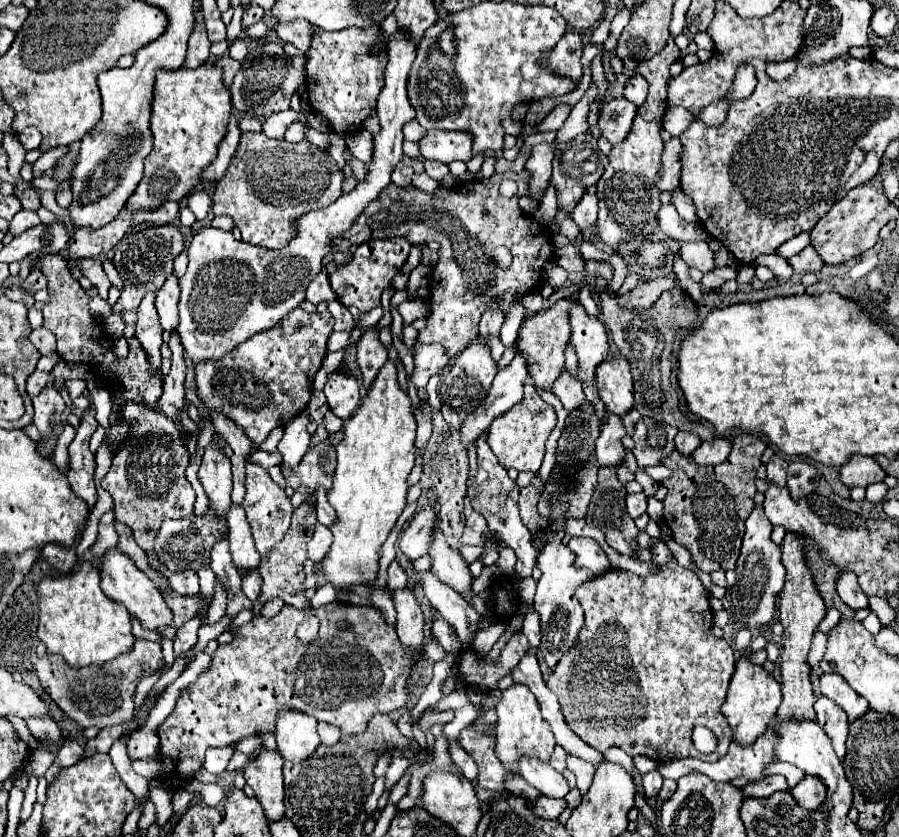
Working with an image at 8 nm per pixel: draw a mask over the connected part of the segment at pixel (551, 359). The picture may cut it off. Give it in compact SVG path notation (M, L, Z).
M572 295L562 297L556 301L554 307L544 309L534 317L526 317L522 321L522 327L518 333L518 353L522 353L526 357L528 371L530 371L534 385L548 389L548 391L552 389L552 383L558 379L560 371L564 369L564 349L570 339L570 325L568 325L570 323L570 317L568 317L570 299L574 299L574 297Z

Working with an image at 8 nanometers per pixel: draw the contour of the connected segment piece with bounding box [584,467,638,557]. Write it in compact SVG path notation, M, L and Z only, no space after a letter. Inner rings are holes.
M598 467L598 485L594 487L594 495L592 495L592 501L590 501L590 507L588 507L588 513L584 519L590 527L598 527L604 533L606 543L612 549L632 557L632 555L636 555L636 547L638 547L636 545L638 527L634 525L634 519L626 513L624 499L626 499L626 489L618 481L616 469L614 467Z

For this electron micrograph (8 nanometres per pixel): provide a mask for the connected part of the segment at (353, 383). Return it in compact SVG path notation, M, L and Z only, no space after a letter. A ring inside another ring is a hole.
M332 373L326 381L324 395L328 399L330 411L338 415L340 419L348 419L356 407L360 405L360 395L358 395L358 381L352 375L344 373Z

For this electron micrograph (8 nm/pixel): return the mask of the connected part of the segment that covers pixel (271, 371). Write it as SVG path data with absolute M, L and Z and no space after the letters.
M300 307L294 309L290 315L286 315L286 319L282 319L282 323L278 323L278 327L274 327L274 331L260 331L258 335L254 335L254 339L248 339L246 343L238 345L234 353L214 363L196 365L194 369L196 369L196 385L200 397L210 409L218 409L224 415L228 415L234 423L238 423L244 429L244 433L256 445L260 445L274 427L288 425L292 417L296 417L308 403L314 375L326 357L326 341L332 333L332 325L334 319L328 311L306 313Z

